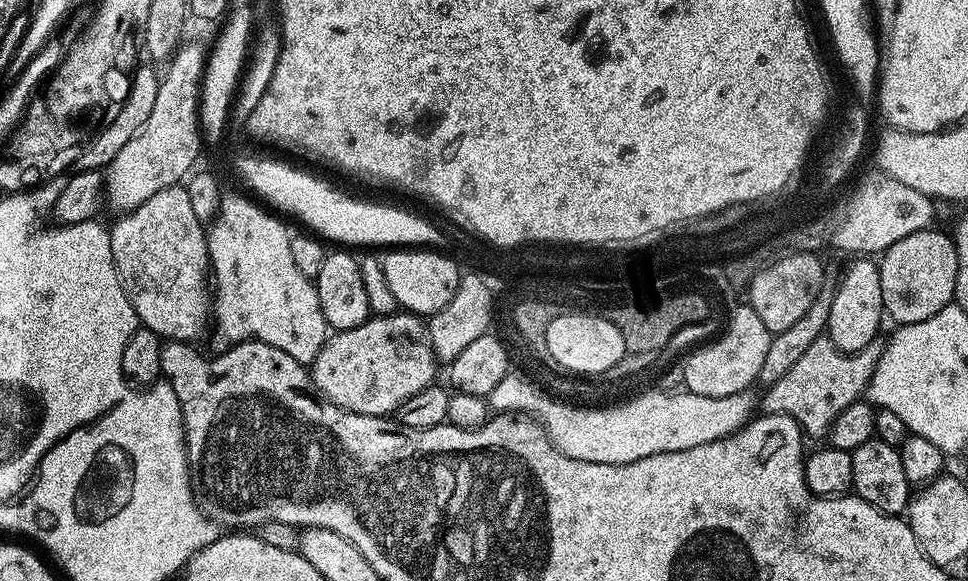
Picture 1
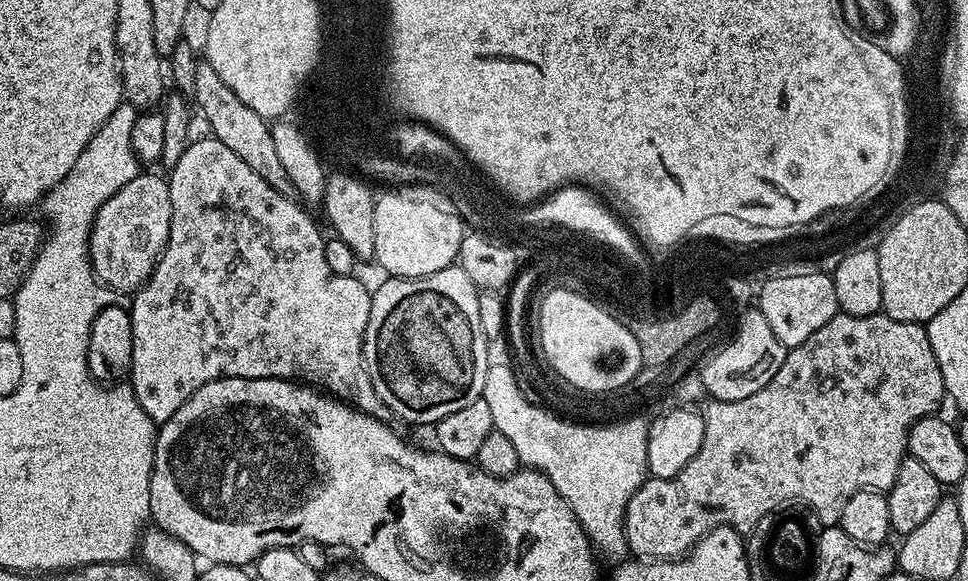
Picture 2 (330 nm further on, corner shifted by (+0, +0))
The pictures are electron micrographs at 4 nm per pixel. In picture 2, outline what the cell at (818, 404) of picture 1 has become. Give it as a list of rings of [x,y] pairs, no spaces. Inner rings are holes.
[[[837,314],[822,326],[806,342],[802,342],[796,348],[785,351],[782,366],[778,366],[778,374],[758,390],[758,394],[750,394],[750,398],[738,398],[737,400],[712,400],[708,409],[703,409],[704,437],[698,454],[674,478],[658,480],[645,479],[644,484],[630,498],[630,502],[624,511],[624,538],[628,542],[628,552],[636,558],[651,558],[653,561],[670,560],[680,558],[691,550],[697,540],[701,540],[711,528],[727,526],[737,530],[751,530],[756,523],[765,516],[780,510],[783,504],[791,500],[798,503],[808,503],[814,506],[816,516],[821,520],[820,524],[839,525],[842,506],[854,494],[859,492],[887,493],[894,486],[898,478],[900,463],[906,459],[908,452],[908,432],[924,416],[933,415],[937,411],[940,399],[945,399],[944,379],[942,370],[938,366],[938,358],[934,358],[934,350],[930,346],[928,329],[922,324],[910,322],[898,322],[894,318],[883,314],[874,316],[846,316]]]

